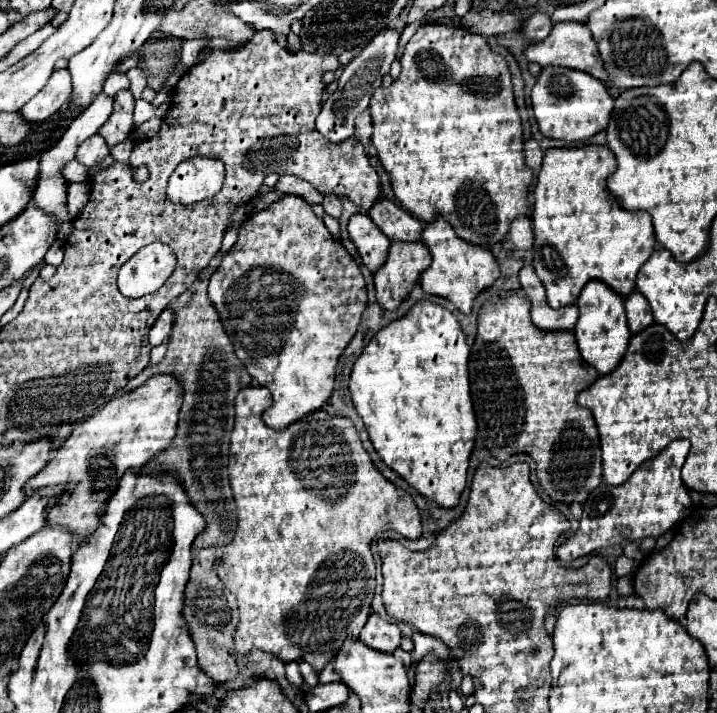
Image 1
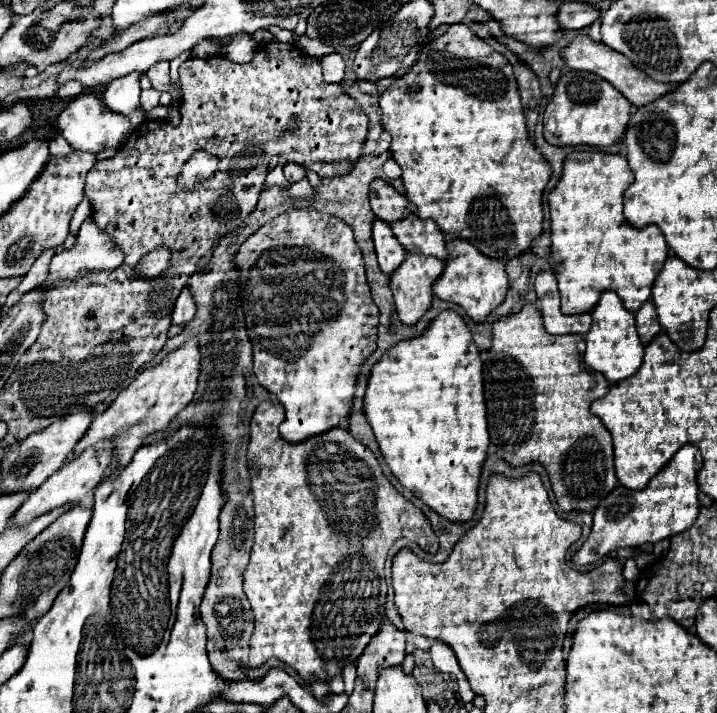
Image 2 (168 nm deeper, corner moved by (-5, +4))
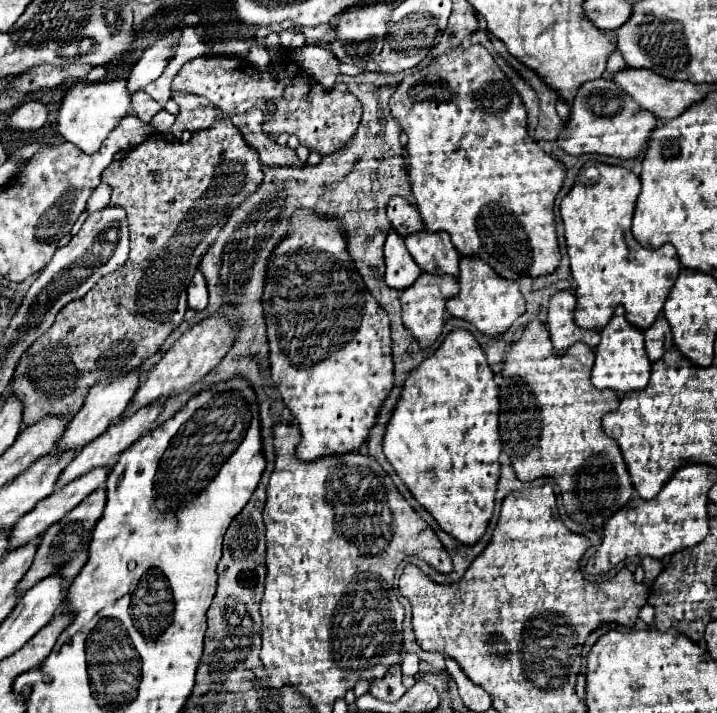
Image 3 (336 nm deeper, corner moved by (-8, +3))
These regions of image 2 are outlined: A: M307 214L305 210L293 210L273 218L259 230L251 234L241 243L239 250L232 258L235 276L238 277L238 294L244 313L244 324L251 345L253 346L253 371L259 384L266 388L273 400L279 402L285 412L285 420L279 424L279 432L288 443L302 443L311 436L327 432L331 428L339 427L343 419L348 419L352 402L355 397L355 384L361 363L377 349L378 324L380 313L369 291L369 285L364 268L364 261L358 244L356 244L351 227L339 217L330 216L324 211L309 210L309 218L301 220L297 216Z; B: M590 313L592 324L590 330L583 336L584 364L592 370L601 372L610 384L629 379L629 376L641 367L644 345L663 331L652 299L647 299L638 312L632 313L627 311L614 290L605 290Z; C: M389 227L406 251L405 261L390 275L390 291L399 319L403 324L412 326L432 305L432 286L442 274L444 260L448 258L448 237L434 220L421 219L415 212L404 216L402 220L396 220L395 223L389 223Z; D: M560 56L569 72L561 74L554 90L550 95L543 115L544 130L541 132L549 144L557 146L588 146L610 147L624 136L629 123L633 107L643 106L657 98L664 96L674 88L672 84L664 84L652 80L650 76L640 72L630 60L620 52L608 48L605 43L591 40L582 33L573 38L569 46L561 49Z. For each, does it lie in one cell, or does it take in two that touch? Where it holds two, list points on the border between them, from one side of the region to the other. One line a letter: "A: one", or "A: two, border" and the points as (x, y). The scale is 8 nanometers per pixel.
A: one
B: two, border (634, 313), (635, 329), (643, 345)
C: two, border (406, 252), (417, 251), (443, 260)
D: two, border (571, 70), (591, 71), (606, 79), (633, 106)

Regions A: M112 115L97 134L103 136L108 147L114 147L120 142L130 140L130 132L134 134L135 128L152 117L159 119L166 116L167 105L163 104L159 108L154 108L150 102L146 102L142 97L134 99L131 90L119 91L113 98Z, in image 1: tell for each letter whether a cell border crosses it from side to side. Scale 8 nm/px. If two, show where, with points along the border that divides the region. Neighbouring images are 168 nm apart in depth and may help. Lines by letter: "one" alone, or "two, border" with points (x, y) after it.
A: two, border (135, 99), (132, 108), (134, 128)

